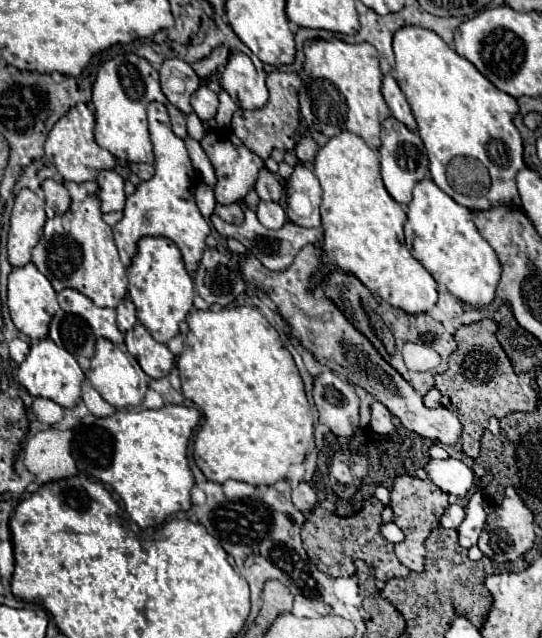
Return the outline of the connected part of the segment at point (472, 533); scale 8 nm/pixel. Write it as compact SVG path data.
M477 490L469 496L469 502L467 502L467 516L465 520L461 522L461 526L457 528L459 532L459 544L463 548L471 548L477 544L477 538L485 526L485 508L483 508L483 494Z

